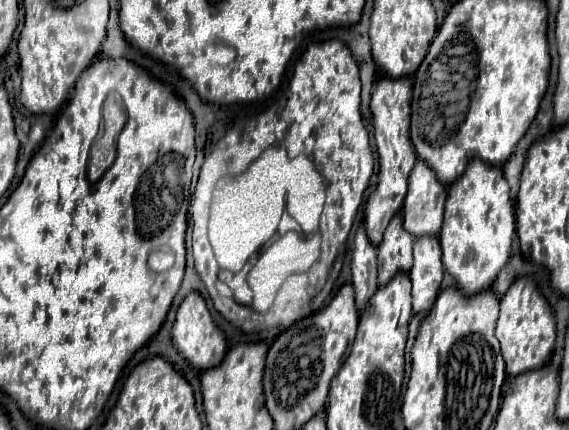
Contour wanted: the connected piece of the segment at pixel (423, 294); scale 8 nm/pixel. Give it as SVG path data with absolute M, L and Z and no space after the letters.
M422 235L414 243L412 279L412 309L414 313L428 313L438 295L444 267L440 261L440 241L436 235Z

